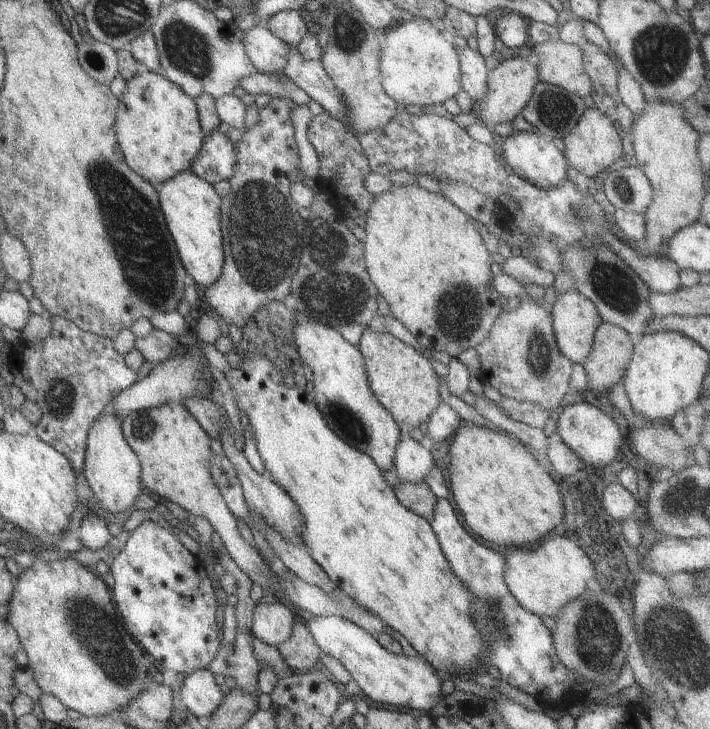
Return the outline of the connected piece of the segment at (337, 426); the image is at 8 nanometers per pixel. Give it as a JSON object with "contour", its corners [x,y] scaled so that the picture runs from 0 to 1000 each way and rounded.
{"contour":[[[421,435],[425,436],[425,442],[418,443],[413,450],[413,461],[414,466],[417,468],[417,477],[420,480],[420,484],[423,484],[423,497],[431,498],[437,505],[439,506],[439,525],[435,531],[439,535],[439,539],[444,545],[444,554],[445,558],[449,561],[451,568],[454,568],[454,572],[456,573],[456,578],[462,582],[462,586],[480,602],[489,606],[490,610],[496,610],[500,613],[504,619],[508,619],[510,621],[514,621],[517,626],[521,626],[524,628],[524,632],[532,639],[532,643],[538,647],[549,646],[554,643],[554,635],[555,635],[555,626],[558,621],[559,610],[563,608],[563,604],[566,602],[566,594],[563,591],[562,583],[558,582],[555,578],[555,573],[552,572],[552,568],[544,562],[544,560],[539,560],[535,556],[535,551],[530,549],[530,546],[525,543],[524,535],[521,534],[521,529],[518,528],[517,514],[513,509],[513,491],[507,487],[507,483],[503,480],[503,475],[493,473],[485,464],[482,464],[480,458],[469,453],[466,449],[462,449],[461,446],[452,444],[451,442],[446,442],[445,439],[437,438],[435,435]]]}

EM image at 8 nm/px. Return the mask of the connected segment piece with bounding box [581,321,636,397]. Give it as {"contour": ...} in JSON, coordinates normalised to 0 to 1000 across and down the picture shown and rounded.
{"contour":[[[846,442],[830,488],[818,498],[828,520],[828,536],[845,545],[877,521],[894,466],[873,450]]]}

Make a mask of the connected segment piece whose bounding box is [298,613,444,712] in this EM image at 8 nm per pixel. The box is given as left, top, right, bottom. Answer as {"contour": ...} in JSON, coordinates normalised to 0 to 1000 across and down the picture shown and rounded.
{"contour":[[[424,841],[420,849],[437,867],[452,896],[465,900],[487,916],[494,933],[510,947],[511,955],[518,955],[535,966],[576,970],[597,977],[604,977],[623,957],[621,942],[625,936],[620,934],[615,922],[594,900],[577,894],[551,897],[535,886],[530,872],[524,874],[490,850],[472,844]]]}

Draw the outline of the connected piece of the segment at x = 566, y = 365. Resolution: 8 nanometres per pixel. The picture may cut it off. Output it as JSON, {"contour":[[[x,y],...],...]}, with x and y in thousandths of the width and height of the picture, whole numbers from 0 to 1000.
{"contour":[[[745,403],[734,409],[732,420],[727,425],[713,425],[699,436],[687,462],[669,479],[669,483],[675,498],[672,505],[686,512],[689,527],[699,532],[707,545],[745,550],[776,565],[789,557],[792,547],[803,536],[807,498],[786,479],[776,431]]]}

